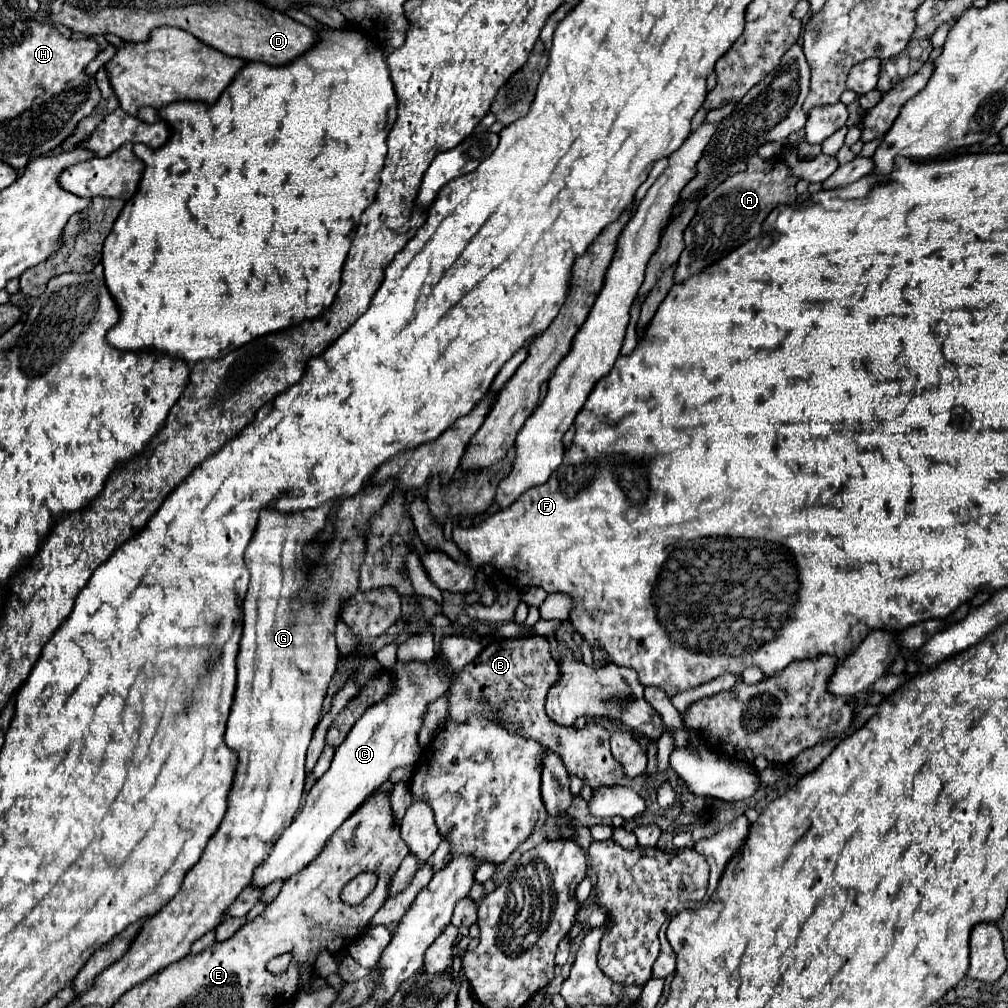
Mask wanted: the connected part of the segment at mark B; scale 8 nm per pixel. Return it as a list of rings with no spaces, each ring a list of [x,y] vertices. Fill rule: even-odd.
[[[525,636],[525,638],[499,638],[483,648],[483,652],[457,672],[457,680],[451,684],[449,698],[449,718],[465,720],[469,712],[483,710],[477,704],[477,698],[487,698],[493,708],[503,710],[503,718],[509,726],[517,728],[523,736],[529,736],[541,746],[557,752],[569,774],[577,774],[587,780],[591,788],[599,788],[601,784],[619,784],[623,778],[621,764],[613,758],[609,750],[609,732],[601,724],[587,724],[585,728],[575,726],[559,726],[545,712],[545,696],[547,690],[557,680],[557,662],[549,652],[549,642],[543,636]]]

